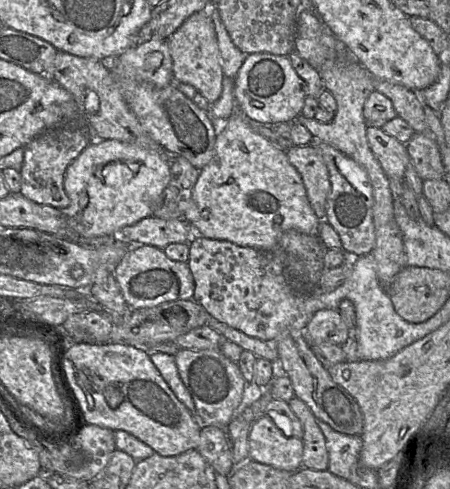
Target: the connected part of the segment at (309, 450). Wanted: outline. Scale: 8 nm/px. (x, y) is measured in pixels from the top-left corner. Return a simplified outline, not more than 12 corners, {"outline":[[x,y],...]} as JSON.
{"outline":[[307,404],[288,405],[303,427],[302,466],[327,470],[325,437]]}

